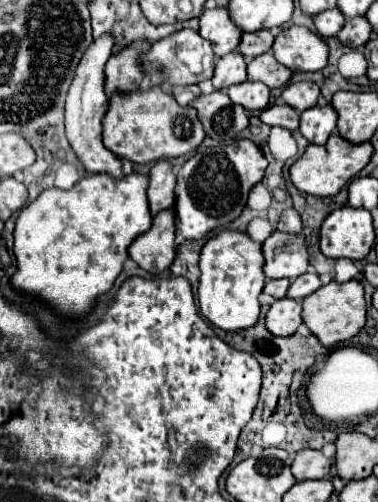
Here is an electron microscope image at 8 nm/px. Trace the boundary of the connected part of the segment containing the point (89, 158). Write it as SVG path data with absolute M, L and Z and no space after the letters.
M106 33L100 39L94 39L94 43L84 51L66 99L66 137L88 173L110 173L114 177L124 177L118 157L102 145L102 117L106 115L110 103L104 89L104 65L112 55L112 47L114 37Z

